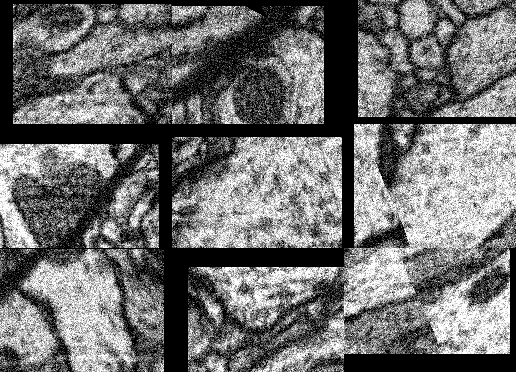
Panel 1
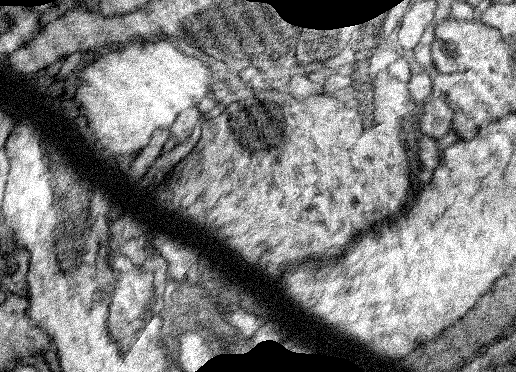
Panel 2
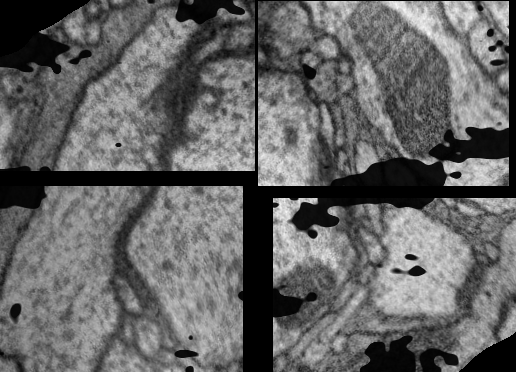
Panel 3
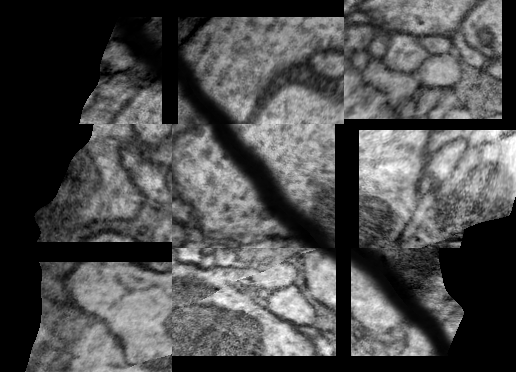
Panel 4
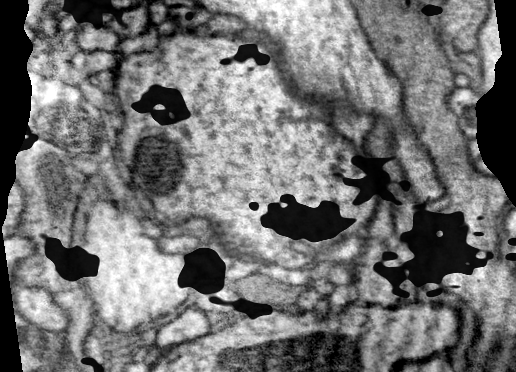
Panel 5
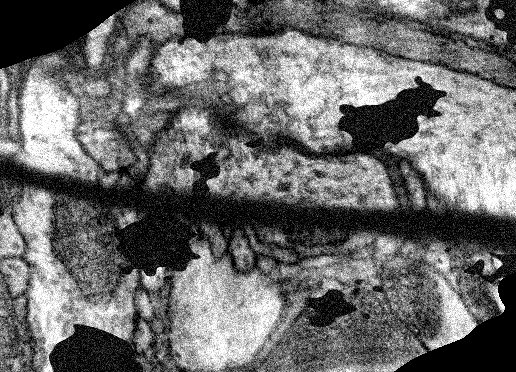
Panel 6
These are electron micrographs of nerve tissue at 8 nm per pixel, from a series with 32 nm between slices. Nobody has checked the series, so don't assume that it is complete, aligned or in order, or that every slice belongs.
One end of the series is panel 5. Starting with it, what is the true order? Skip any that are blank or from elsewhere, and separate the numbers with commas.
5, 1, 4, 3, 6, 2

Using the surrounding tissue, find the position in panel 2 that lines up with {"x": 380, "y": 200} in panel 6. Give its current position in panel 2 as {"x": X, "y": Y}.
{"x": 389, "y": 154}

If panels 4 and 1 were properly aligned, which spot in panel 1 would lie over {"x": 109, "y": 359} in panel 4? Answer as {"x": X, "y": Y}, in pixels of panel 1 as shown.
{"x": 19, "y": 314}

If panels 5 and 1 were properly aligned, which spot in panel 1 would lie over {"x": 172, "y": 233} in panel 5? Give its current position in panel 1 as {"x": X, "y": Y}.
{"x": 206, "y": 111}

